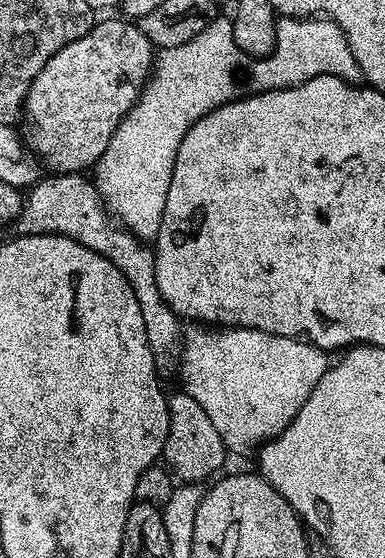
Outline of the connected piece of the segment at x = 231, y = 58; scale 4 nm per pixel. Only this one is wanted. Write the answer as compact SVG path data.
M324 16L278 17L277 43L266 58L251 60L249 55L237 47L233 39L233 23L229 20L212 22L210 26L203 28L203 32L199 32L199 36L195 36L195 40L187 40L187 44L161 50L153 59L153 71L149 74L145 87L141 89L137 103L129 109L127 116L123 116L119 128L115 128L115 136L111 136L111 144L107 144L107 152L99 156L91 171L99 196L105 201L109 213L136 238L156 239L159 224L163 224L163 208L167 204L167 188L171 188L175 156L191 124L236 98L248 98L251 94L262 94L268 90L282 90L288 86L303 84L315 76L339 76L354 84L362 81L361 69L351 52L351 44L347 44L347 36L330 18Z

